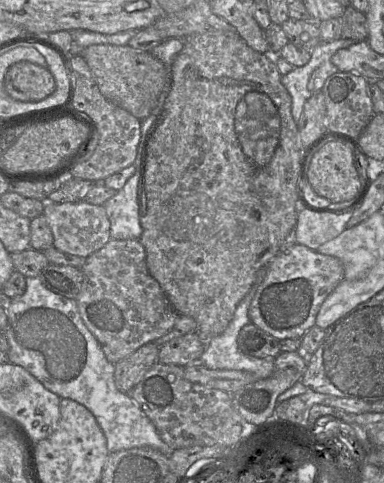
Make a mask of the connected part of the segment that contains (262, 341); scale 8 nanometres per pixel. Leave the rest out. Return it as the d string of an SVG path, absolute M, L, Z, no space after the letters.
M251 322L242 327L237 343L240 351L247 356L275 358L281 352L279 340Z

